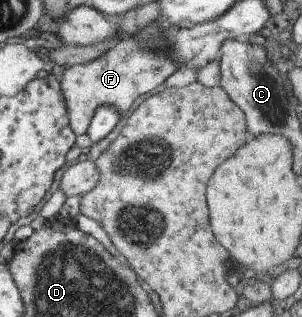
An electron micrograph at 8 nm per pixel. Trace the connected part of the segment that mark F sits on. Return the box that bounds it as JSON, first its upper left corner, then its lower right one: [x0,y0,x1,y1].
[56,40,178,135]

